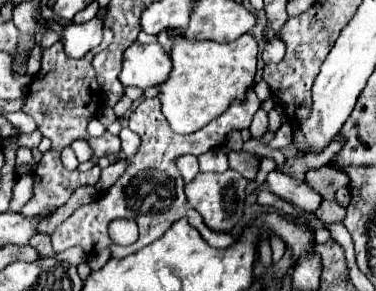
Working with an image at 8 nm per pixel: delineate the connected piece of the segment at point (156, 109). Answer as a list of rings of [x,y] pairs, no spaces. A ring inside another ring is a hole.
[[[250,87],[250,93],[246,93],[246,101],[234,101],[234,105],[230,105],[230,109],[226,109],[226,113],[222,113],[222,117],[218,117],[218,121],[210,121],[210,125],[204,125],[202,129],[198,129],[198,133],[178,135],[170,129],[166,117],[162,115],[158,97],[144,99],[130,115],[130,129],[142,137],[142,147],[138,149],[138,153],[132,159],[128,159],[130,165],[124,171],[124,175],[102,197],[98,197],[90,205],[76,209],[76,213],[70,215],[52,233],[54,251],[58,253],[58,249],[70,249],[76,245],[86,251],[108,247],[112,251],[112,257],[122,259],[122,257],[128,257],[128,255],[140,251],[144,245],[152,243],[154,239],[160,239],[172,227],[172,223],[178,221],[180,217],[186,217],[188,209],[190,209],[186,195],[184,195],[184,179],[180,177],[180,171],[176,169],[174,159],[180,155],[186,155],[186,153],[200,155],[212,147],[220,147],[224,143],[228,131],[250,127],[250,121],[252,121],[254,113],[258,111],[258,107],[260,107],[260,99],[256,97],[254,87]],[[114,219],[136,221],[136,225],[140,229],[140,237],[134,245],[130,245],[130,247],[112,245],[112,241],[108,237],[108,225]]]

